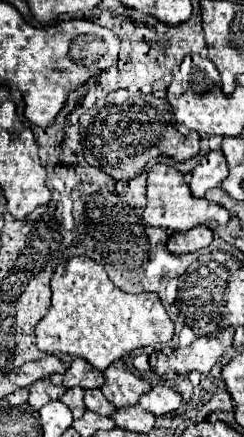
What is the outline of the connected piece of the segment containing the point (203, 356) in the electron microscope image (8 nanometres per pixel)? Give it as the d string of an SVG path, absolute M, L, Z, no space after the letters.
M216 334L200 336L186 348L176 348L170 354L164 352L152 352L150 354L150 368L156 374L186 374L186 372L200 372L208 374L212 366L218 362L218 358L224 354L222 340L216 338Z

